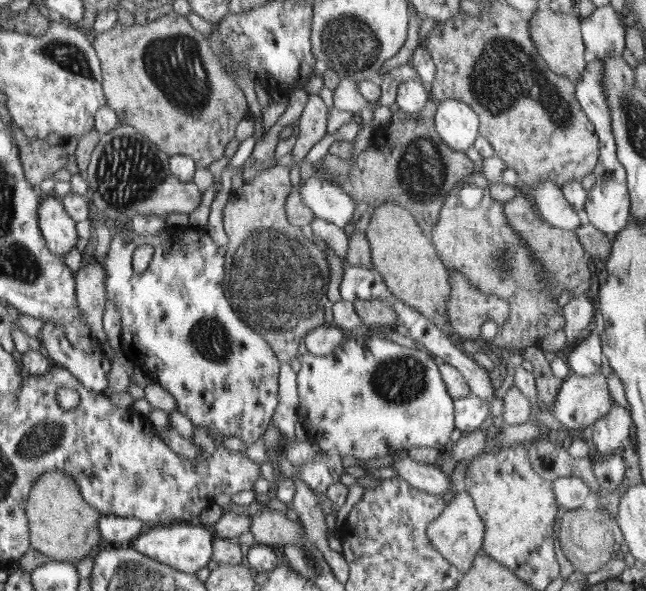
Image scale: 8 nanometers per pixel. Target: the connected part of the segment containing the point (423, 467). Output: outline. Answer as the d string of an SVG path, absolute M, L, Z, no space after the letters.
M398 457L393 468L400 477L410 483L410 486L430 494L444 495L450 488L450 470L443 471L440 466Z

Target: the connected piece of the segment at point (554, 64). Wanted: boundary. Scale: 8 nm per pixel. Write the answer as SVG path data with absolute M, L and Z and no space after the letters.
M542 6L528 22L532 39L548 68L559 76L565 76L574 84L580 81L587 65L584 60L584 44L580 38L580 20L574 14L556 12L548 6Z

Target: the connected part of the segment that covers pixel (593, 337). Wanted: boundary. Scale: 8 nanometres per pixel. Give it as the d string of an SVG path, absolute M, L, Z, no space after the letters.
M592 327L584 340L565 357L571 372L582 376L592 376L601 372L606 361L601 348L602 337Z

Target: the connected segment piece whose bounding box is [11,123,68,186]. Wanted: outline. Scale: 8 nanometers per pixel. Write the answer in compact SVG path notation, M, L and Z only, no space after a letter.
M12 123L11 129L21 149L21 162L24 162L27 178L34 186L40 186L44 178L50 178L58 168L66 164L68 156L60 144L50 146L47 139L40 138L24 140L21 128Z

